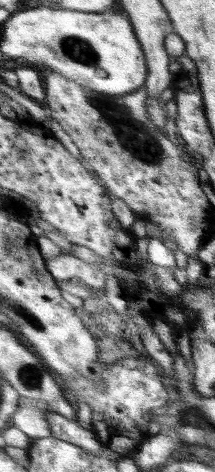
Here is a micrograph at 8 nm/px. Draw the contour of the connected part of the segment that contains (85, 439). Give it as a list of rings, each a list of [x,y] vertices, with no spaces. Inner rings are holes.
[[[51,411],[46,414],[47,423],[51,425],[51,435],[55,439],[61,439],[68,443],[74,444],[88,453],[95,456],[105,448],[99,446],[96,434],[91,430],[85,430],[75,420],[61,416],[61,414]]]

